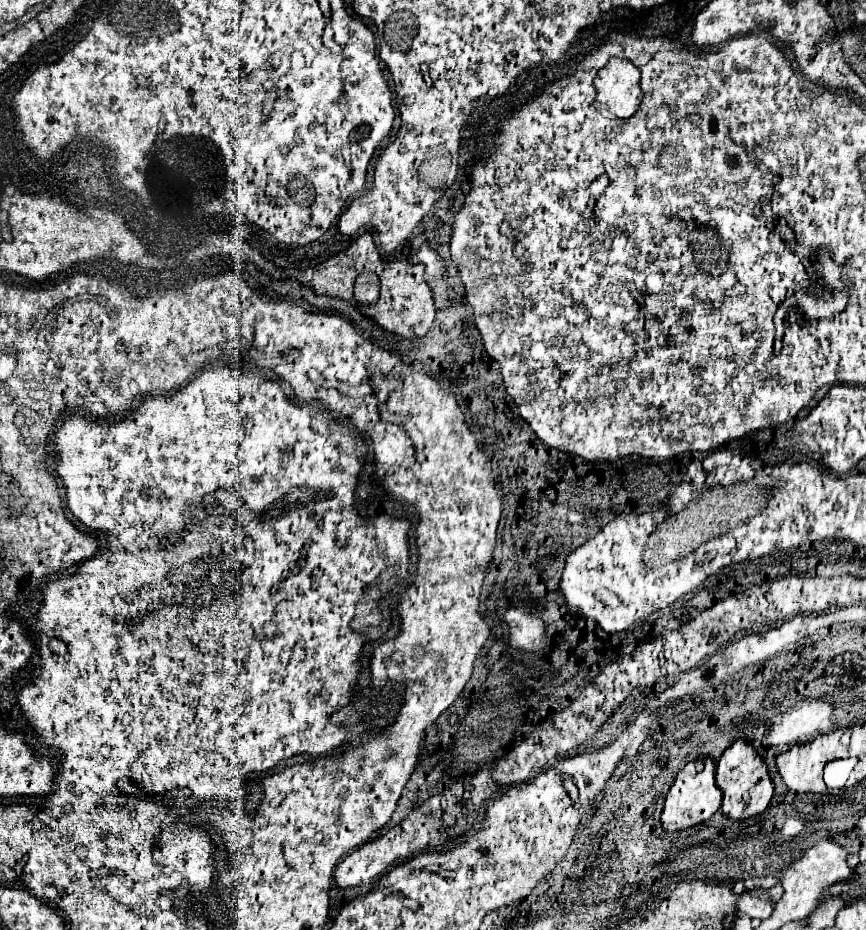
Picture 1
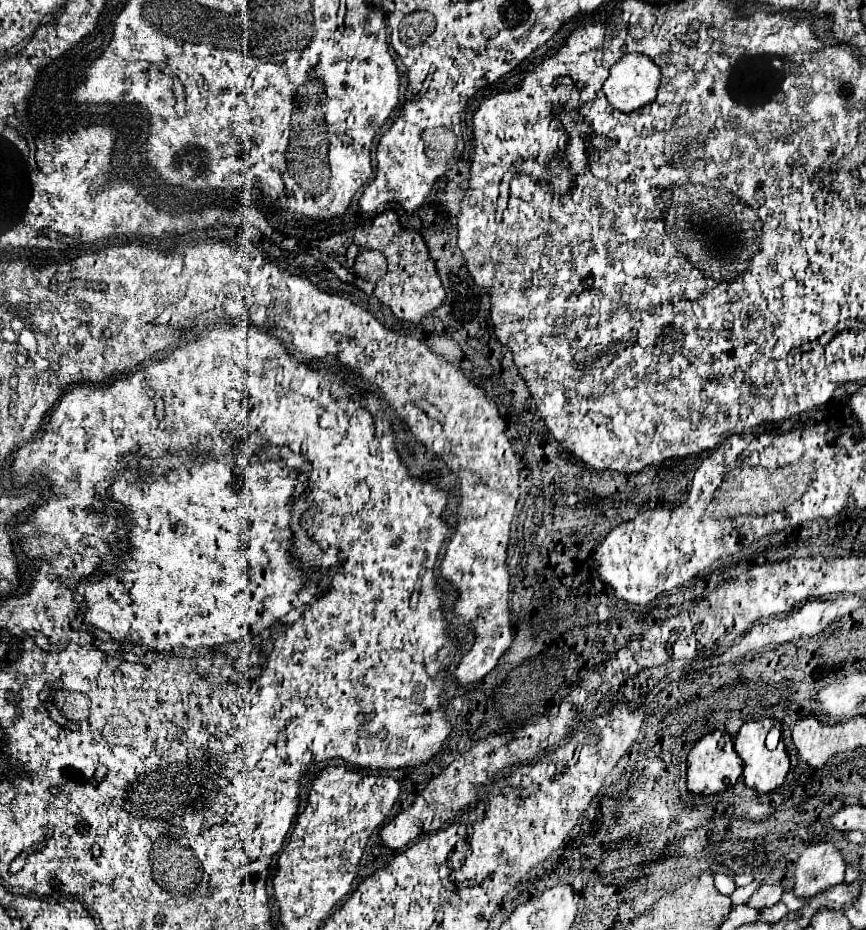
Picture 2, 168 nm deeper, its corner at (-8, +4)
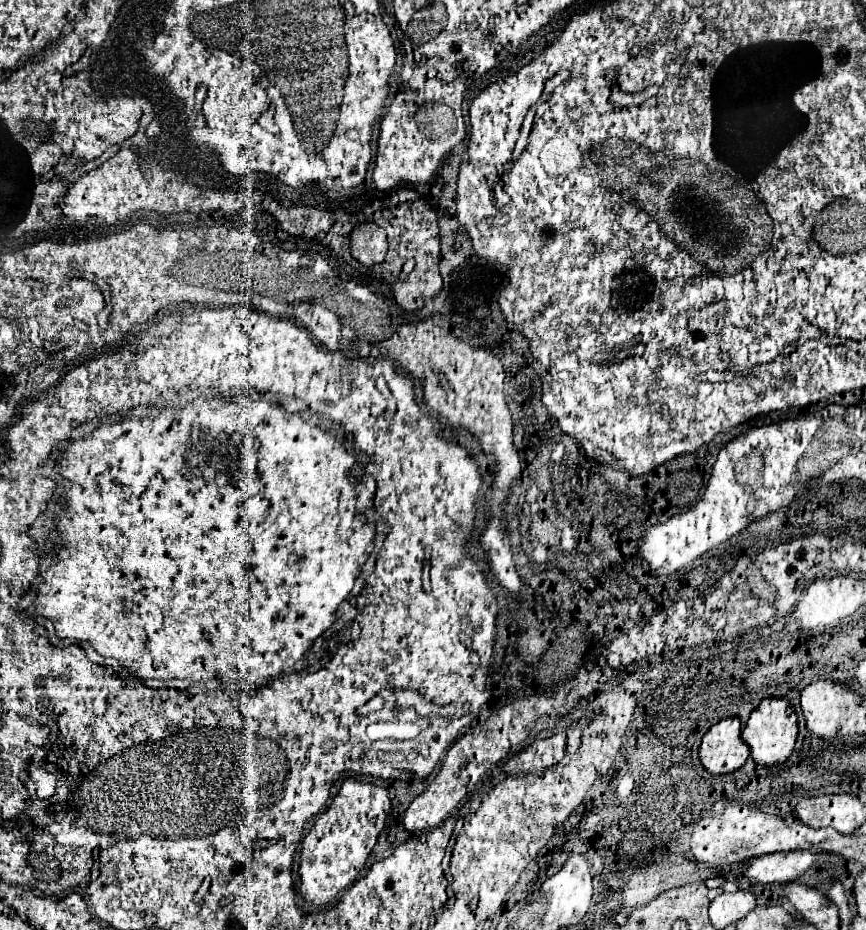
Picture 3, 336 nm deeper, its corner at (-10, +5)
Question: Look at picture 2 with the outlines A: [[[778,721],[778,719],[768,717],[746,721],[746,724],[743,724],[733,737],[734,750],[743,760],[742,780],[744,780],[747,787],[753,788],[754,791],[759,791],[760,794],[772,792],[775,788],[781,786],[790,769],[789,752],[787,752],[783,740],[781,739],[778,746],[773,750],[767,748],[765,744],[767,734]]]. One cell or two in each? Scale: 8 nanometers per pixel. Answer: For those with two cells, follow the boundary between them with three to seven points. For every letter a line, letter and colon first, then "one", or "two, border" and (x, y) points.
A: one

